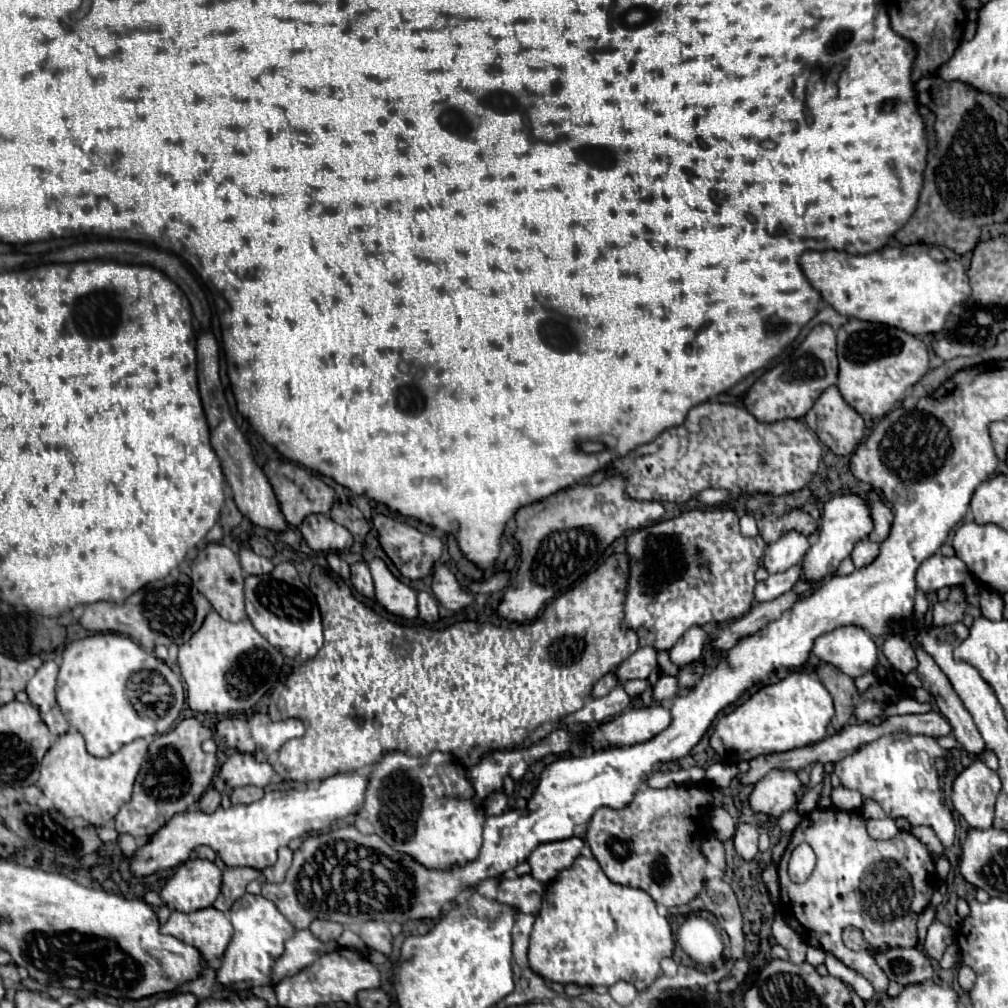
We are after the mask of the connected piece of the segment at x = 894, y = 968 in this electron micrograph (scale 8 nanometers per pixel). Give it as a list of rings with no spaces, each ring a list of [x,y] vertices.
[[[888,948],[876,954],[876,962],[888,980],[900,986],[920,984],[934,974],[930,958],[918,948]]]

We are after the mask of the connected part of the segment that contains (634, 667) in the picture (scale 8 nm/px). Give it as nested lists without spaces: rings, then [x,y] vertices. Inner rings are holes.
[[[640,646],[628,660],[624,660],[616,668],[616,676],[622,682],[632,680],[632,678],[648,678],[656,668],[658,668],[658,664],[656,664],[654,646]]]

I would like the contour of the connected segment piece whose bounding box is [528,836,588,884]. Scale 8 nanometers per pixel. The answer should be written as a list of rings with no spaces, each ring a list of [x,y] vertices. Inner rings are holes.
[[[578,836],[540,844],[528,858],[532,876],[542,884],[550,884],[562,870],[572,866],[578,856],[582,856],[586,846],[586,840]]]

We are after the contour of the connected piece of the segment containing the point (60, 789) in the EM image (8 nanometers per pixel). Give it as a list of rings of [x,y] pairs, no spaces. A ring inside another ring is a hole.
[[[70,730],[68,734],[60,736],[46,752],[40,766],[38,788],[54,802],[54,808],[60,810],[64,816],[84,818],[94,826],[104,826],[110,820],[114,820],[120,806],[130,800],[132,786],[136,774],[140,772],[146,752],[148,752],[148,742],[138,738],[122,746],[116,754],[108,758],[96,758],[86,752],[82,734]]]

